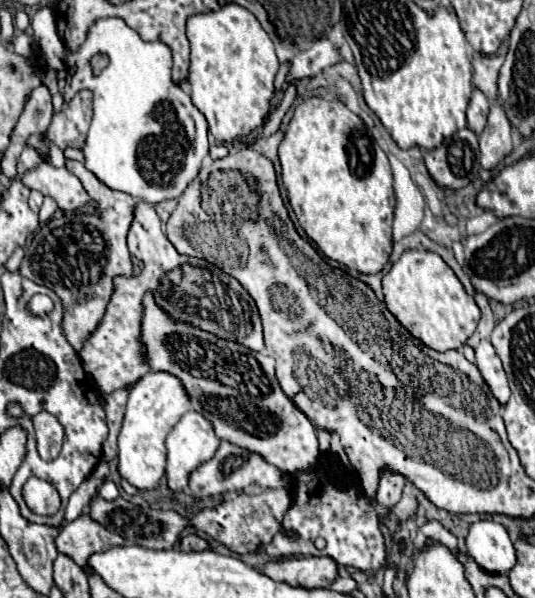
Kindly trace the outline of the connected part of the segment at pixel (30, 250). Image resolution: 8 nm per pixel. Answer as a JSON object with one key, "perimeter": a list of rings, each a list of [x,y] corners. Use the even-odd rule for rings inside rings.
{"perimeter":[[[67,161],[67,169],[79,177],[83,185],[87,185],[87,193],[97,201],[99,213],[65,213],[59,219],[47,221],[33,237],[33,241],[25,247],[25,257],[21,261],[19,273],[37,285],[47,285],[61,297],[65,305],[61,327],[67,341],[75,347],[75,351],[79,351],[83,341],[97,327],[105,313],[113,291],[113,277],[131,275],[133,265],[127,249],[127,233],[129,223],[133,223],[133,207],[137,203],[131,195],[105,187],[105,183],[101,183],[79,161]]]}

